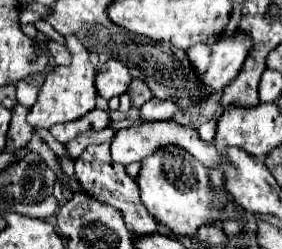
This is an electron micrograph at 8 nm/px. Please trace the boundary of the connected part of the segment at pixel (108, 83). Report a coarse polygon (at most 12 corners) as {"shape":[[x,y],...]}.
{"shape":[[110,58],[100,66],[94,86],[108,100],[128,92],[132,76]]}

